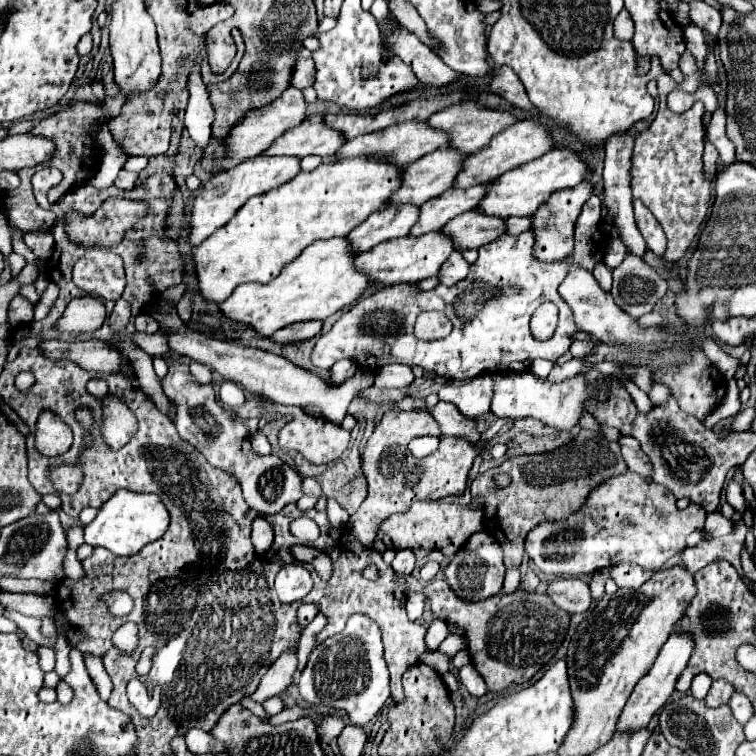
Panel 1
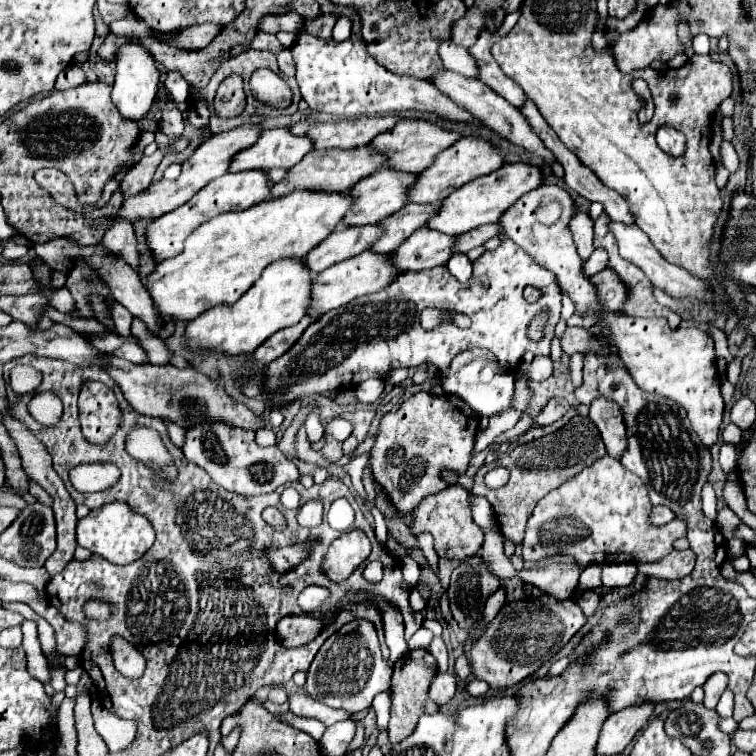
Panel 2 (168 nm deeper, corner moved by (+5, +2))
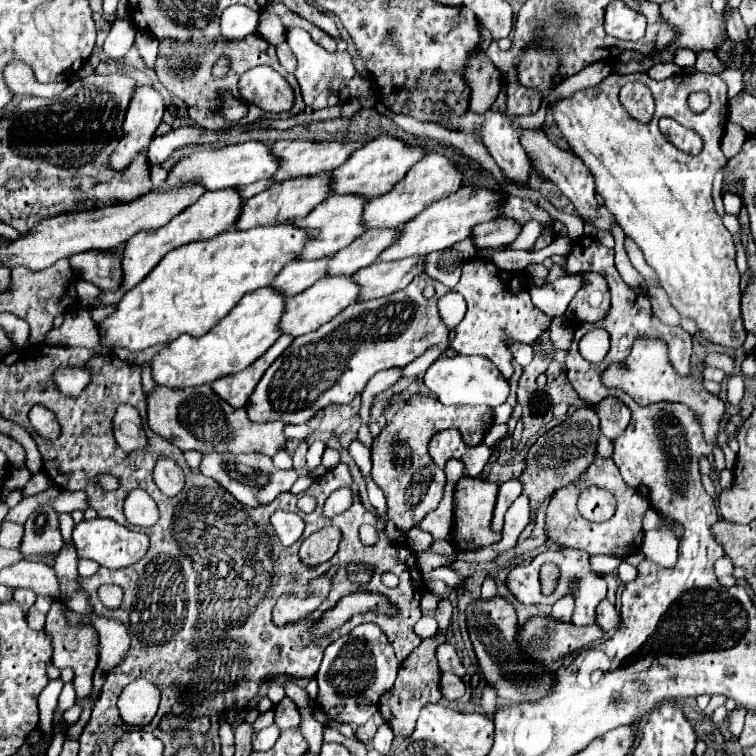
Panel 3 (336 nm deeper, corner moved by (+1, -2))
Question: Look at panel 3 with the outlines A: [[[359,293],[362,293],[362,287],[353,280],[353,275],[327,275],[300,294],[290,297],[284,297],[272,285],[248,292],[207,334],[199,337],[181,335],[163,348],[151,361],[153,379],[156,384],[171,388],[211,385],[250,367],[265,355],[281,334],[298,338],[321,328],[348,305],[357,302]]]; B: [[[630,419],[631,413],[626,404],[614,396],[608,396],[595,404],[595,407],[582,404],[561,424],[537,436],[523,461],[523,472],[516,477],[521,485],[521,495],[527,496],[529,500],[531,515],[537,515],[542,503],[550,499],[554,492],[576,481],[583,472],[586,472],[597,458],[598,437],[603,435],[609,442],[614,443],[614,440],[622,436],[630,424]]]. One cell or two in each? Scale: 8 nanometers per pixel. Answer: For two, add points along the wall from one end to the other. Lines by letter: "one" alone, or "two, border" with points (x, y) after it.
A: two, border (287, 297), (280, 319), (280, 328), (283, 332)
B: two, border (593, 407), (598, 421), (601, 434)

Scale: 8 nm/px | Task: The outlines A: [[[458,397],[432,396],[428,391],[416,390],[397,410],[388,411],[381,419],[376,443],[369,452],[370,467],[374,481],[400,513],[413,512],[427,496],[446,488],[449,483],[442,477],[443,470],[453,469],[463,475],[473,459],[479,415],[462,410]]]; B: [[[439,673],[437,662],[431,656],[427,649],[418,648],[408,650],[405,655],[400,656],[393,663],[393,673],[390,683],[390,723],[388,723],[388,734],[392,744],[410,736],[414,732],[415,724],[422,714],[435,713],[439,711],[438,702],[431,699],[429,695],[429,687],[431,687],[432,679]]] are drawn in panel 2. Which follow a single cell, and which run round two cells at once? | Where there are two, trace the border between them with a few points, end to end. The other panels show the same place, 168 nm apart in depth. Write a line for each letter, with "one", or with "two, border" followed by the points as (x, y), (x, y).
A: one
B: one

